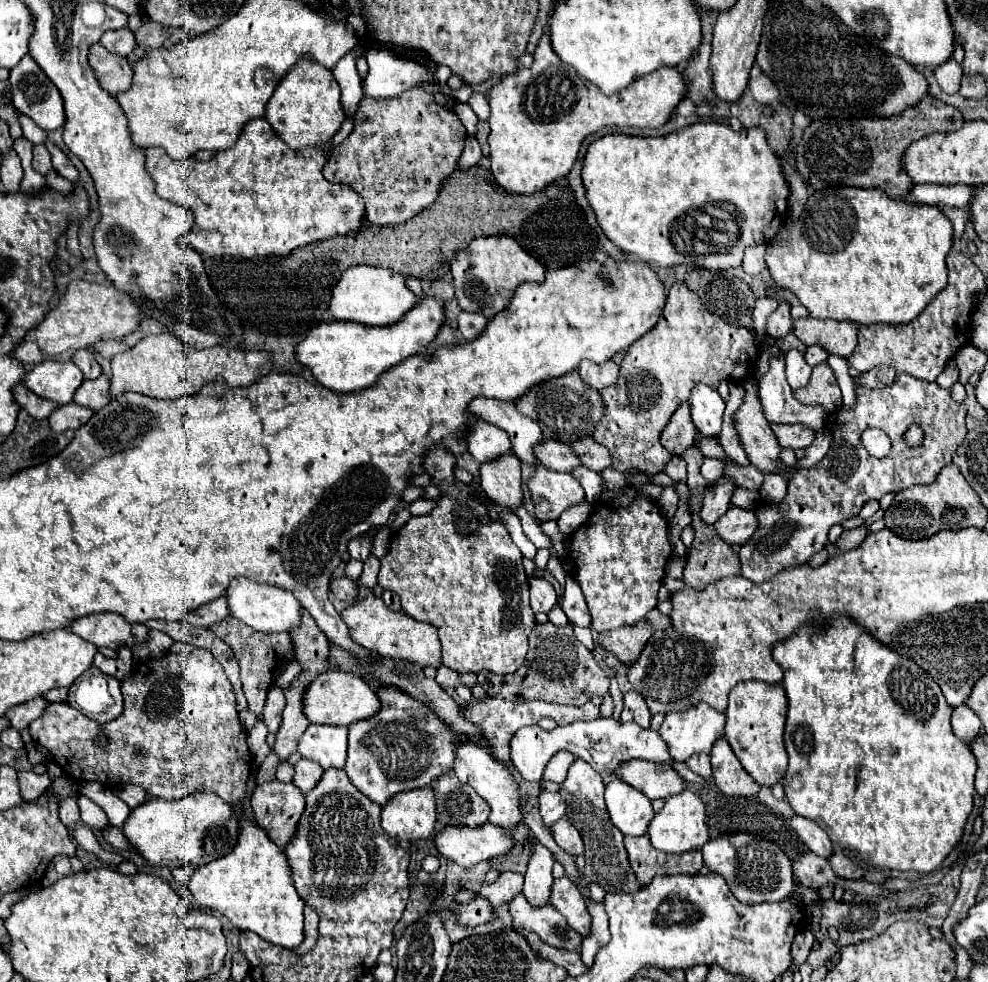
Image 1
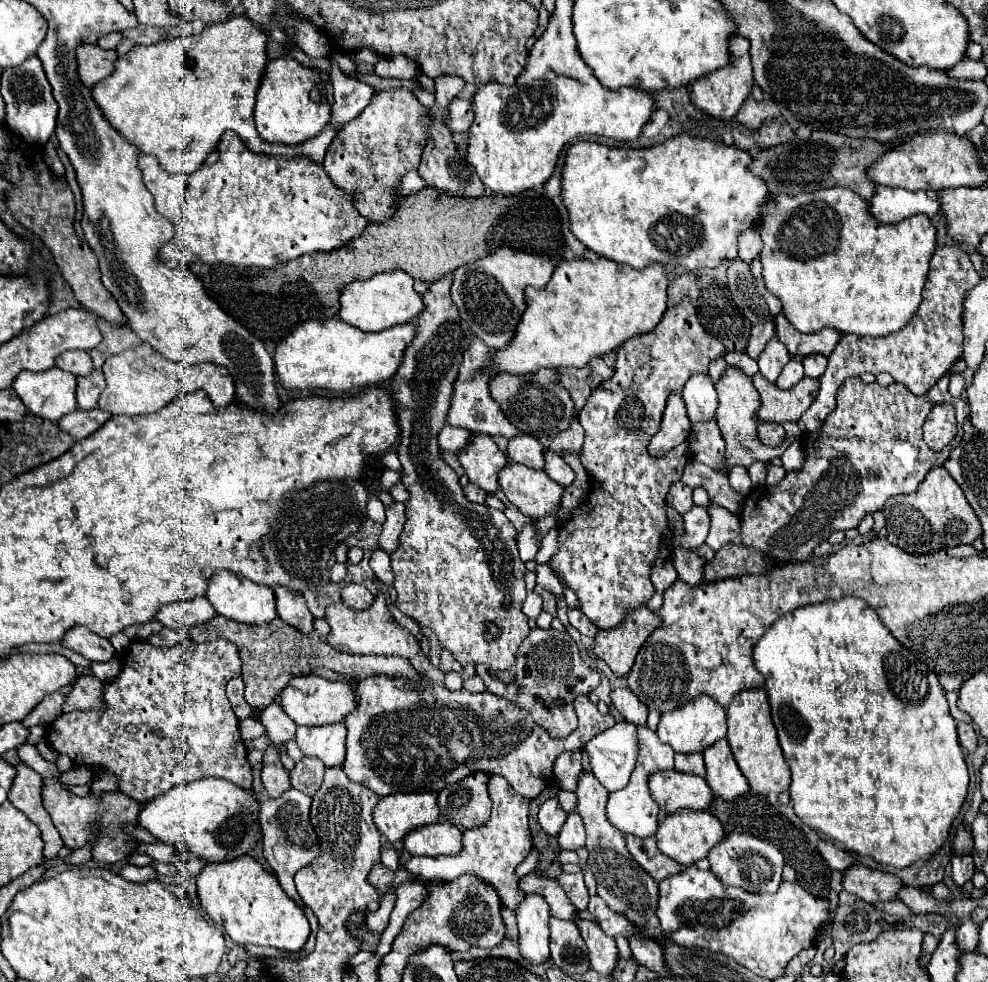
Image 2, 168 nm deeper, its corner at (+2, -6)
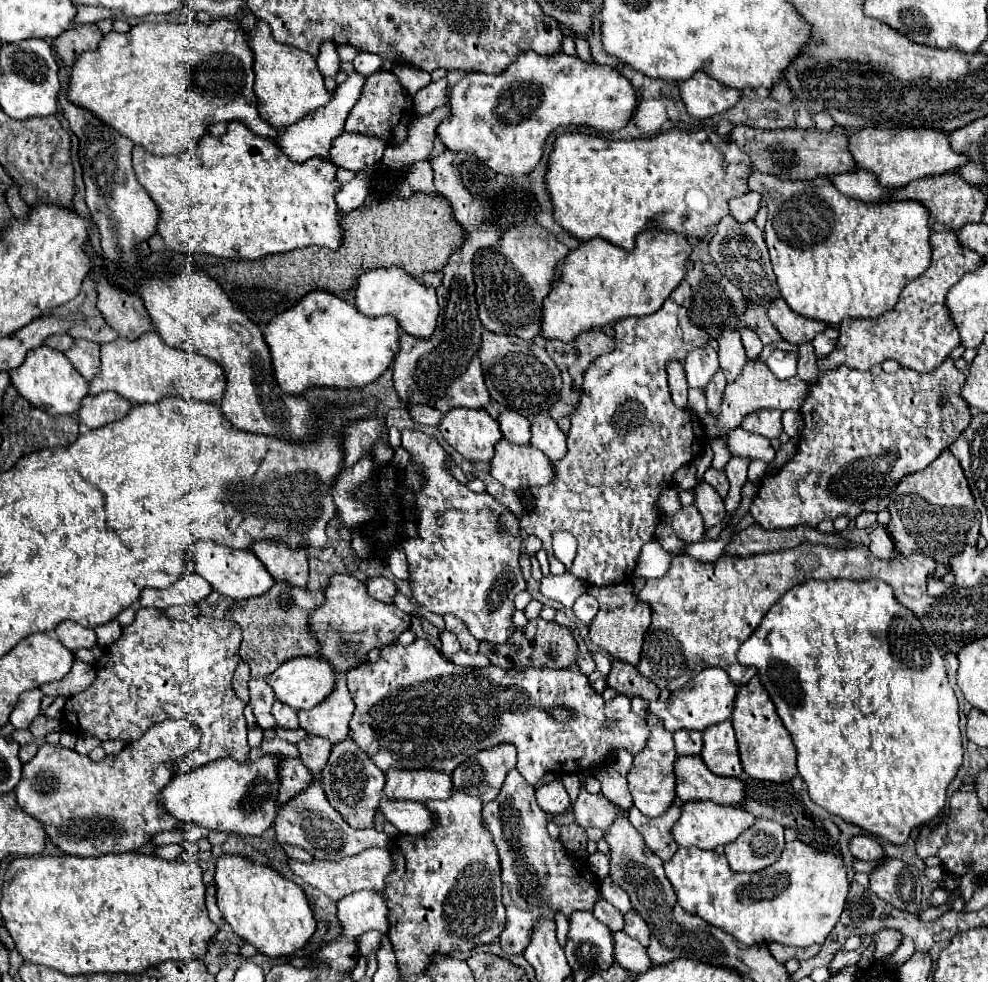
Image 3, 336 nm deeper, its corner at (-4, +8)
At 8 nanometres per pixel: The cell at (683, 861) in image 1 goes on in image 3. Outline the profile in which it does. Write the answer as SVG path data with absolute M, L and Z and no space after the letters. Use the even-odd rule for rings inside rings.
M671 806L667 812L663 812L659 818L647 818L637 808L629 810L629 820L637 828L637 832L643 836L645 844L663 860L667 862L679 846L675 846L675 840L671 838L671 826L679 818L679 808Z

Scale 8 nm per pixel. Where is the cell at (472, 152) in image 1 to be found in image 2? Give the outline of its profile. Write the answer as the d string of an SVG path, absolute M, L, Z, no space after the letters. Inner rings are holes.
M407 172L403 178L401 178L401 184L397 184L397 192L399 194L411 194L415 190L421 190L425 186L425 182L419 178L417 172Z

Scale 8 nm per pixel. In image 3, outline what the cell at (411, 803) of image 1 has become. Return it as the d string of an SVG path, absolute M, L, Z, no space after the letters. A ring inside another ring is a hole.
M389 770L385 796L389 800L445 800L451 796L451 778L435 770Z

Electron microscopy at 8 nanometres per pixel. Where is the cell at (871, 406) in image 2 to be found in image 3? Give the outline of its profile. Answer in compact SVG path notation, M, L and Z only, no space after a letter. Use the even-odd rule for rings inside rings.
M947 358L943 362L943 366L939 370L935 370L935 374L915 374L913 370L907 370L907 368L899 368L895 374L885 374L881 372L879 376L873 376L871 372L859 372L859 370L853 370L853 368L847 368L847 366L841 366L839 370L833 370L833 372L819 372L819 378L817 378L817 384L813 384L809 388L809 396L807 396L807 402L803 402L803 408L801 408L801 416L803 416L803 430L801 430L801 438L799 438L799 446L797 446L797 454L775 474L771 476L763 476L761 480L761 486L759 486L759 492L755 496L755 500L751 502L751 516L755 518L757 524L761 524L765 530L777 530L777 528L795 528L795 526L811 526L815 528L821 520L829 518L829 520L835 520L837 516L847 516L847 518L857 518L861 512L881 512L887 508L889 504L889 496L893 492L893 488L899 484L899 480L903 480L907 474L913 474L913 472L919 472L923 468L927 468L943 450L947 450L957 438L959 434L969 426L969 420L971 420L971 414L969 414L969 406L967 402L963 400L961 396L961 388L965 384L965 376L963 372L959 372L955 366L953 366L953 358ZM941 398L947 398L947 404L943 408L939 408L939 400Z

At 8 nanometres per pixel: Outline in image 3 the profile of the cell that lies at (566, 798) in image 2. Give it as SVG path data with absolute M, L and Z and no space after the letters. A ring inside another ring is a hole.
M563 774L561 778L567 794L571 800L575 800L579 796L579 786L581 786L581 780L579 780L579 774Z

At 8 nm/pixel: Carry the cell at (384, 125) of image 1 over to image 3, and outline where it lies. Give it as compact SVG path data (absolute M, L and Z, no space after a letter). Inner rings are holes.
M377 70L367 78L367 86L363 88L363 98L353 106L351 114L345 122L345 132L355 132L363 136L375 136L385 140L385 130L389 132L389 140L393 144L403 144L407 140L407 130L411 120L415 118L413 110L413 98L401 88L399 78L393 72Z

